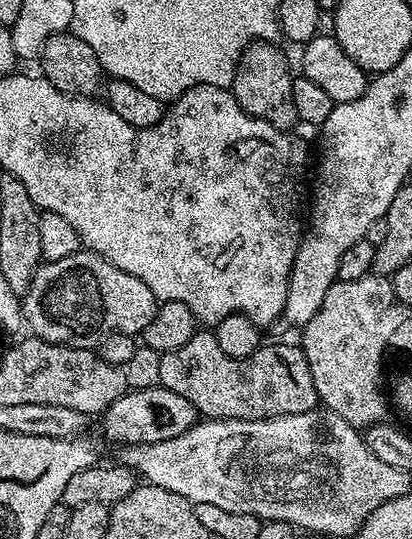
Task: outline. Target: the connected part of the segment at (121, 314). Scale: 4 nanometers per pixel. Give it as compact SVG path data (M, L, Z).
M85 248L72 256L66 256L64 260L43 261L34 273L34 279L30 281L21 304L25 325L34 329L31 330L33 337L42 338L45 342L57 346L71 346L85 350L94 350L102 338L113 330L121 330L124 334L135 336L141 335L142 330L148 328L148 324L152 324L152 318L156 316L160 305L158 299L154 297L152 288L148 288L144 280L136 280L136 276L116 268L116 264L104 260L99 254L90 253Z

